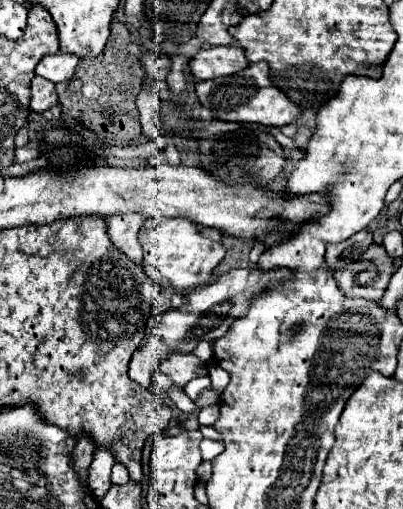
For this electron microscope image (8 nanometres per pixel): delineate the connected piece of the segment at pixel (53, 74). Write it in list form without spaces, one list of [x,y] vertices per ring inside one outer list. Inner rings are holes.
[[[54,53],[42,57],[42,61],[36,67],[36,73],[50,79],[52,83],[60,83],[74,75],[76,65],[78,65],[78,57],[74,57],[72,53]]]

